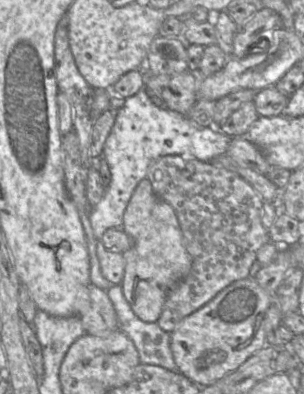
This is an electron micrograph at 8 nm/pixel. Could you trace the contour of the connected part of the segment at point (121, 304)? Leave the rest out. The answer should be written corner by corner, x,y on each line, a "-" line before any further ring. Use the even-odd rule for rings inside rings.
121,284
106,291
115,309
118,329
133,342
141,364
157,365
172,372
179,372
170,348
170,333
159,325
140,320
125,299

